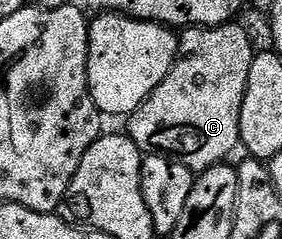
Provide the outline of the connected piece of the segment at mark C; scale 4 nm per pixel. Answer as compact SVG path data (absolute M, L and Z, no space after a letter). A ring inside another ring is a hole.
M237 22L219 24L216 28L190 26L180 33L179 55L173 69L159 82L148 100L128 117L127 135L150 156L167 156L185 164L195 174L206 172L211 166L228 161L241 142L241 111L247 90L247 74L251 74L251 62L255 47L249 36Z

